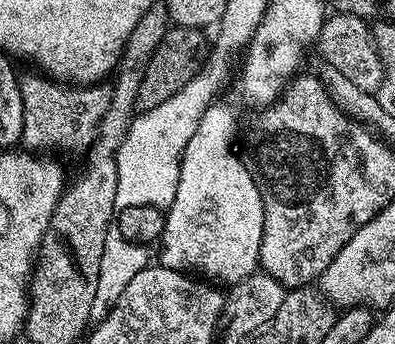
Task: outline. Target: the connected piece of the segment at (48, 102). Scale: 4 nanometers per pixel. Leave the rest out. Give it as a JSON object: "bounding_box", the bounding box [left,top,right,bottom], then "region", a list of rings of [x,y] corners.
{"bounding_box":[18,71,112,154],"region":[[[38,71],[22,73],[18,78],[20,99],[24,99],[24,131],[21,144],[30,151],[54,151],[85,154],[98,137],[100,119],[108,111],[112,88],[106,83],[72,85],[54,80]]]}

